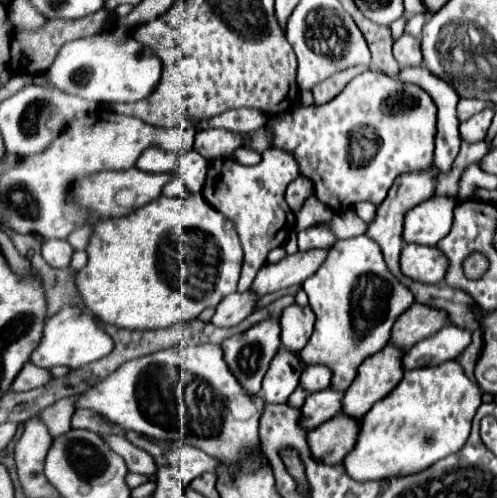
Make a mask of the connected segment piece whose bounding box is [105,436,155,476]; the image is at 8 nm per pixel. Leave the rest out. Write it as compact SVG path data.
M105 438L111 446L111 450L115 450L127 464L129 472L135 472L135 474L143 474L143 476L153 476L155 474L155 462L153 458L139 450L137 446L133 446L131 442L127 442L125 438Z

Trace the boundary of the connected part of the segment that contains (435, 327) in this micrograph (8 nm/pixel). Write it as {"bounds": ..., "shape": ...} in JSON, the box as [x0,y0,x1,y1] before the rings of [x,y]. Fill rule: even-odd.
{"bounds":[389,302,447,350],"shape":[[[415,302],[393,324],[389,344],[397,346],[401,350],[409,350],[419,340],[439,332],[445,324],[447,324],[447,318],[443,318],[443,314],[439,314],[439,310],[429,310],[427,306],[419,306]]]}

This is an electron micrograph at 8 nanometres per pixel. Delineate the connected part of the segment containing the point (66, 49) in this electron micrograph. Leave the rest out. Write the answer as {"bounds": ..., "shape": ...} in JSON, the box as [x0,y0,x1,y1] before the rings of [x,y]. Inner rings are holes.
{"bounds":[49,30,161,102],"shape":[[[105,30],[102,33],[67,42],[49,68],[49,80],[61,92],[81,96],[93,102],[137,102],[151,94],[161,76],[159,58],[135,42],[123,30]]]}

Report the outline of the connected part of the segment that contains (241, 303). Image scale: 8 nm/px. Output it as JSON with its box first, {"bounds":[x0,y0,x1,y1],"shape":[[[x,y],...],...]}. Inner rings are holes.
{"bounds":[211,290,261,328],"shape":[[[255,290],[229,294],[227,298],[223,298],[223,300],[219,302],[217,312],[215,312],[215,316],[211,318],[211,322],[213,322],[215,326],[223,326],[223,328],[237,326],[237,324],[243,322],[249,314],[255,312],[259,300],[261,300],[261,296],[259,296]]]}

